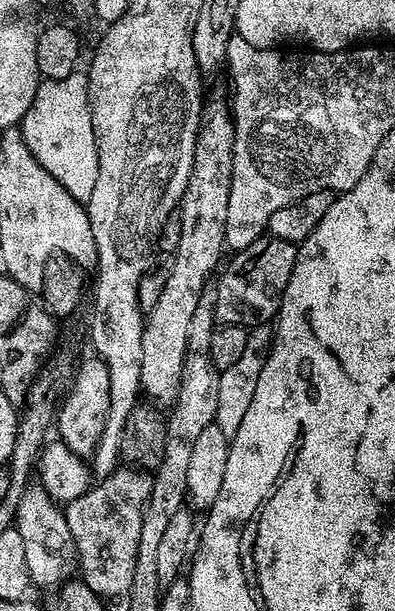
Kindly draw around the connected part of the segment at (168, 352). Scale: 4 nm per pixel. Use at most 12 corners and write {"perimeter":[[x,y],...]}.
{"perimeter":[[203,106],[179,245],[146,313],[139,387],[175,407],[189,322],[224,259],[235,122]]}

